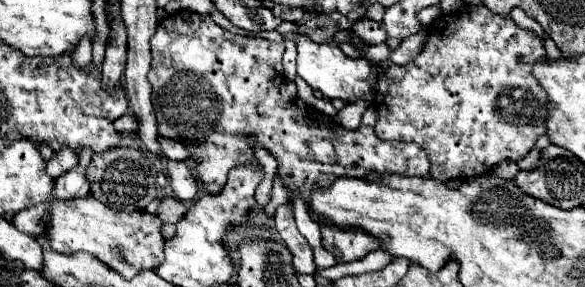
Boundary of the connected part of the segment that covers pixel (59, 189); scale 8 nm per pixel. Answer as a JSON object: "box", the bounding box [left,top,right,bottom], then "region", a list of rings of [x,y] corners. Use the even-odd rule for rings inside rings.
{"box":[54,148,94,200],"region":[[[84,148],[82,150],[82,160],[78,164],[78,168],[72,168],[70,172],[62,174],[58,180],[56,180],[56,190],[54,194],[60,196],[62,200],[66,198],[76,198],[76,196],[88,196],[90,194],[90,182],[86,180],[86,166],[90,162],[90,156],[94,152],[90,148]]]}

